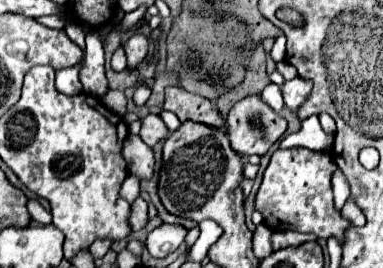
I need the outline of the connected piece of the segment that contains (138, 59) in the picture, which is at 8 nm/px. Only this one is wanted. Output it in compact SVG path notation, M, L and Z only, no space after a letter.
M136 33L130 39L122 41L122 49L126 53L126 61L128 61L130 71L134 71L144 61L144 57L148 55L148 47L150 47L148 37L140 35L140 33Z

